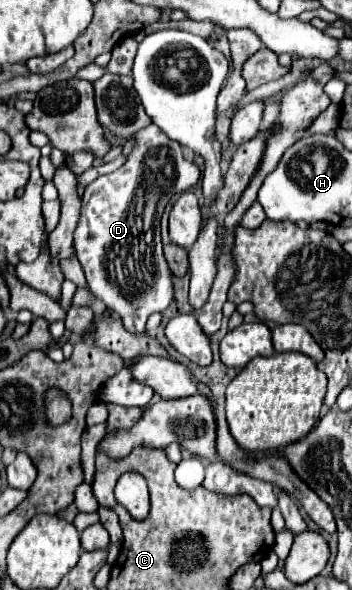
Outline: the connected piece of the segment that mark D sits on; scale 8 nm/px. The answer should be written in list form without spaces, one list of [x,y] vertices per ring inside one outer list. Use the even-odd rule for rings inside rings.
[[[156,125],[144,127],[134,135],[134,139],[136,147],[120,169],[102,175],[86,185],[82,217],[74,233],[74,249],[78,261],[86,271],[90,293],[94,293],[108,309],[116,311],[130,333],[142,333],[146,319],[156,311],[164,311],[174,301],[172,271],[168,269],[162,255],[160,215],[164,213],[164,207],[172,195],[176,195],[178,191],[186,191],[198,183],[200,169],[192,161],[184,159],[180,143],[168,139]]]

